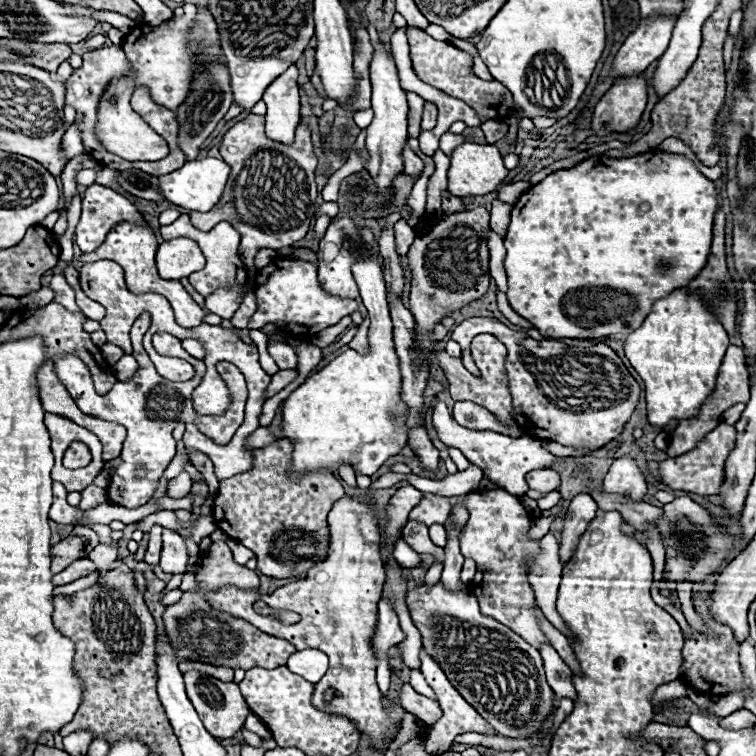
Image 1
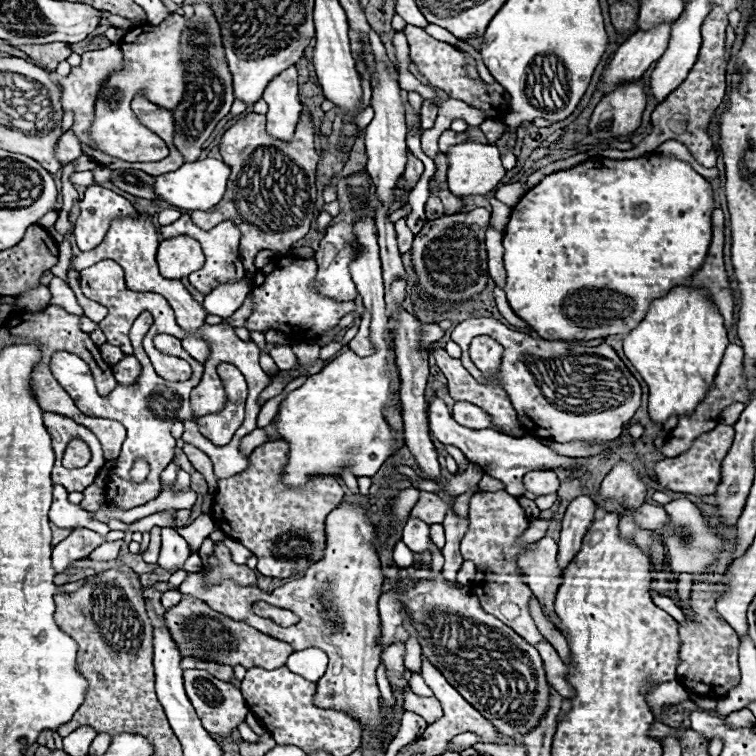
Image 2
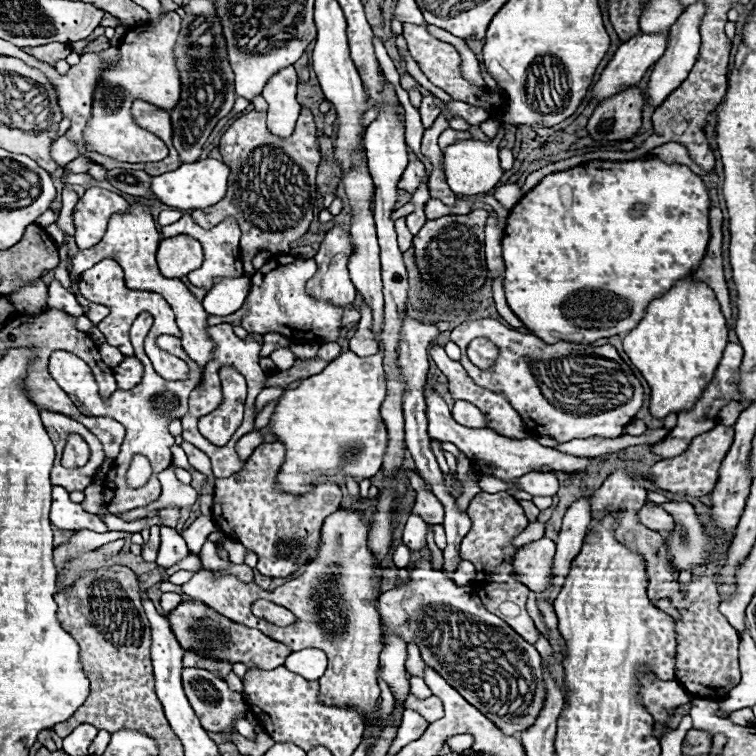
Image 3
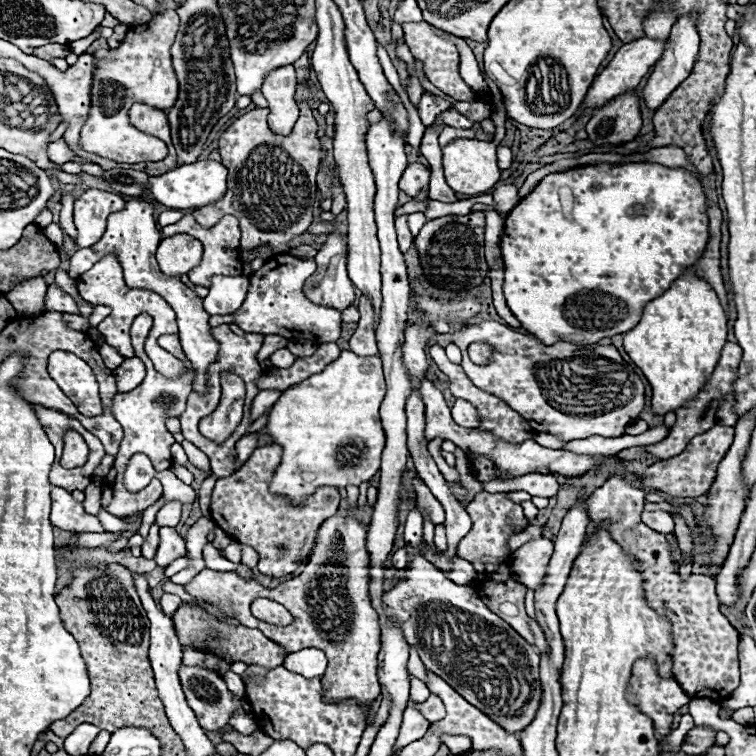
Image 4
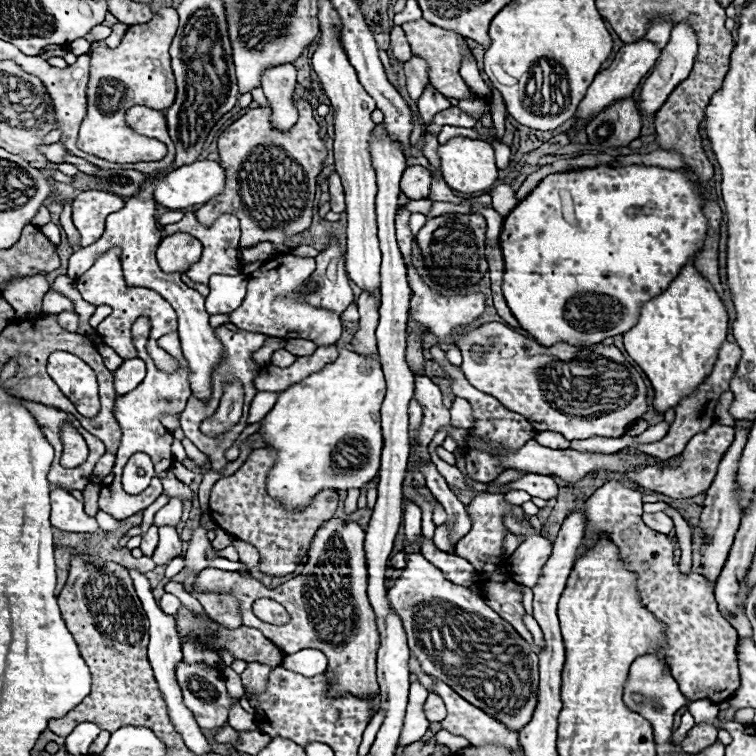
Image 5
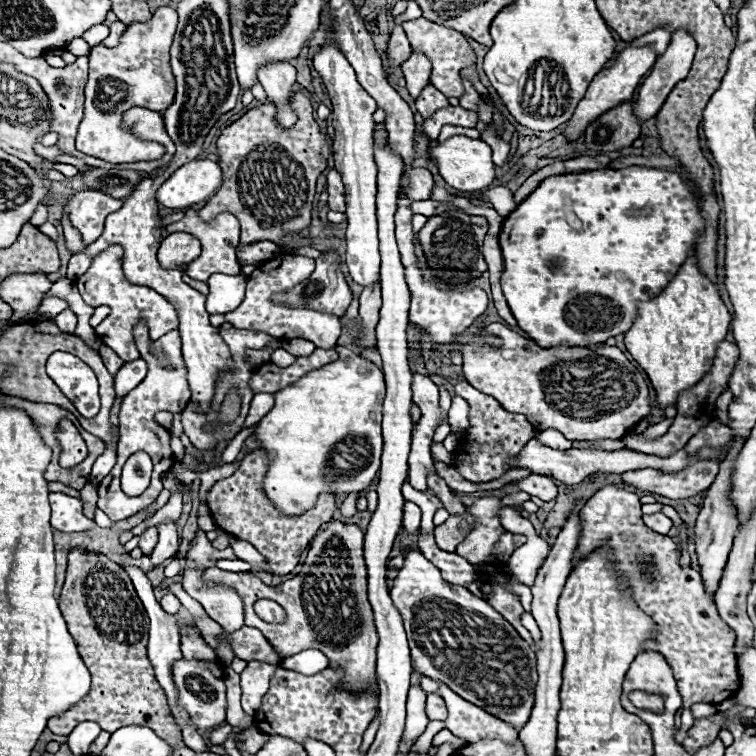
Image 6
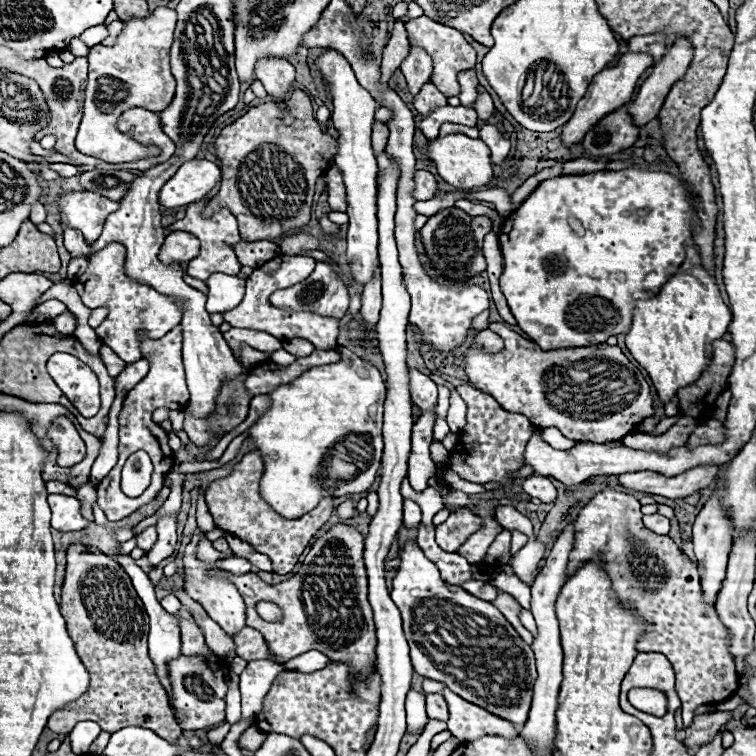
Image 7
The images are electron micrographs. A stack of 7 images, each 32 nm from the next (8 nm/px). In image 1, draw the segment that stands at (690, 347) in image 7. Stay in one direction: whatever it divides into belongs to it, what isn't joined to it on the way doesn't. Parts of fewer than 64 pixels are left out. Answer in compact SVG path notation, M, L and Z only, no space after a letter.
M678 288L670 296L654 302L642 326L624 342L626 358L646 386L648 422L664 430L672 420L694 418L716 386L716 376L728 346L728 334L722 324L698 296L688 294L688 288Z

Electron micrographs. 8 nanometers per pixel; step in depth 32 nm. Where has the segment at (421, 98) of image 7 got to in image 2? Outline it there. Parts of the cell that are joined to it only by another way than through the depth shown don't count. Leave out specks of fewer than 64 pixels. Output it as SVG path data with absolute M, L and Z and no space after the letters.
M424 100L422 104L422 130L430 130L434 126L434 120L436 120L436 114L438 114L438 106L436 102L432 100Z

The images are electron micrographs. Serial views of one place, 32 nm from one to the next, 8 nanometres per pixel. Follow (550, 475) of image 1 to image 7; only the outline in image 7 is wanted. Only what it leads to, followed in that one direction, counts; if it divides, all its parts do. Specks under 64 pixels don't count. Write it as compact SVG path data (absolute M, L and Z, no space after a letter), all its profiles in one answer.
M538 474L528 476L528 478L522 482L522 490L524 490L526 494L530 494L532 498L540 498L544 504L556 500L556 486L554 486L552 480L546 478L546 476L538 476Z

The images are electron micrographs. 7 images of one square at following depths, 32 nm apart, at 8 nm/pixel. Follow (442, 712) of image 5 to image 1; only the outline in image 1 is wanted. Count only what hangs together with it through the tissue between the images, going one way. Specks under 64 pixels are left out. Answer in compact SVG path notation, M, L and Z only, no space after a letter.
M402 684L396 690L396 694L398 694L398 700L404 706L404 710L408 710L414 716L418 716L428 726L434 724L442 716L442 710L440 710L438 702L430 700L430 698L418 694L418 692L414 692L414 688L410 684Z

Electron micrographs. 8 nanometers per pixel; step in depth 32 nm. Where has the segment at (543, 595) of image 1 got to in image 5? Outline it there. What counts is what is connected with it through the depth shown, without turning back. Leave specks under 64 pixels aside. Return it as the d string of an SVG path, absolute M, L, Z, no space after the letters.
M530 534L528 540L524 544L520 544L508 560L512 578L518 584L532 588L538 582L542 568L544 568L546 560L550 558L550 554L552 554L552 542L548 538Z

